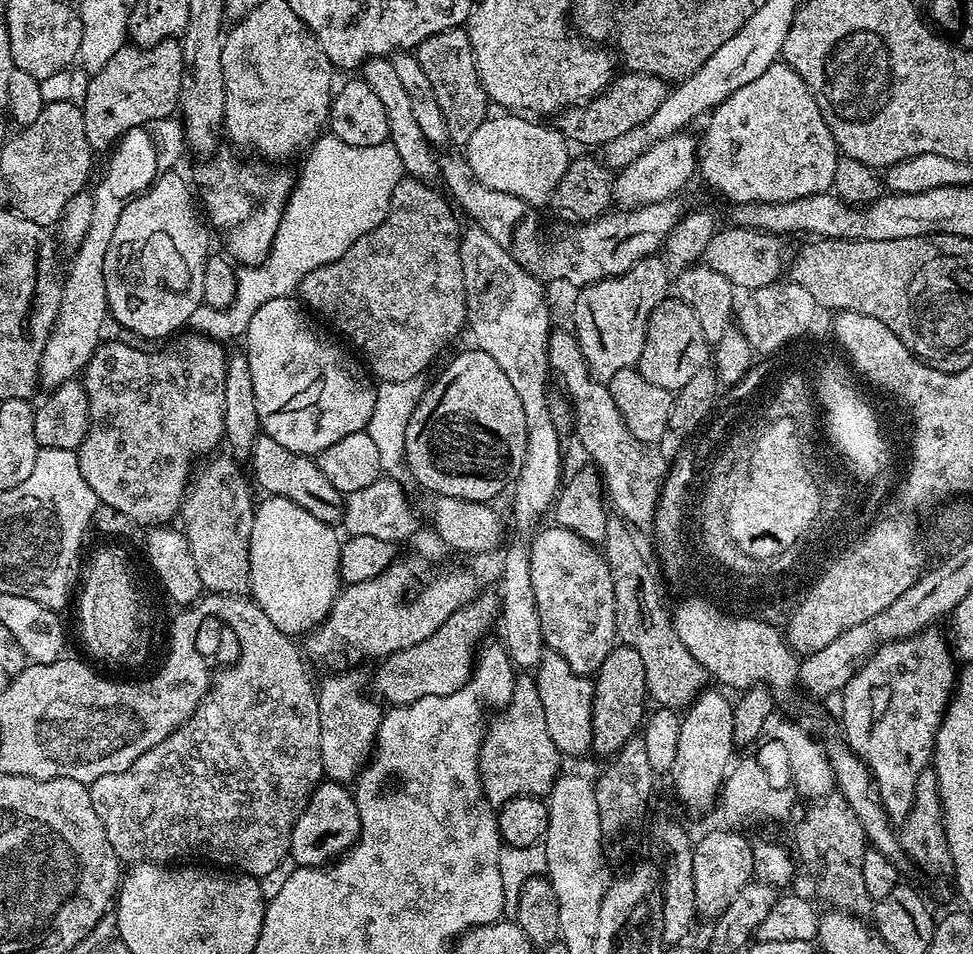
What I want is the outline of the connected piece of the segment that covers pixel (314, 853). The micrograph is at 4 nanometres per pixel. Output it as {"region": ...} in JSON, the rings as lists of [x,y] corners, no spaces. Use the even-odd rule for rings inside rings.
{"region":[[[325,779],[316,787],[310,802],[298,814],[288,847],[290,858],[302,868],[319,868],[344,855],[360,836],[360,811],[343,783]]]}

